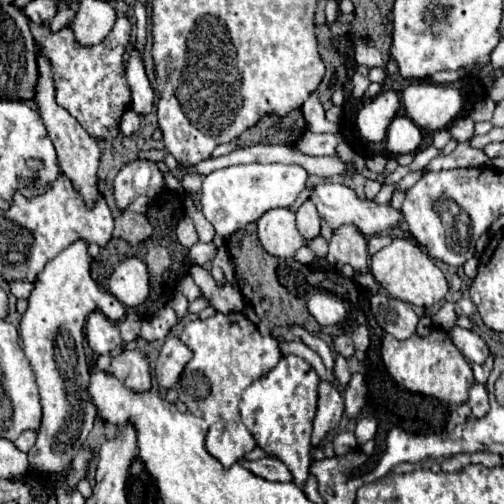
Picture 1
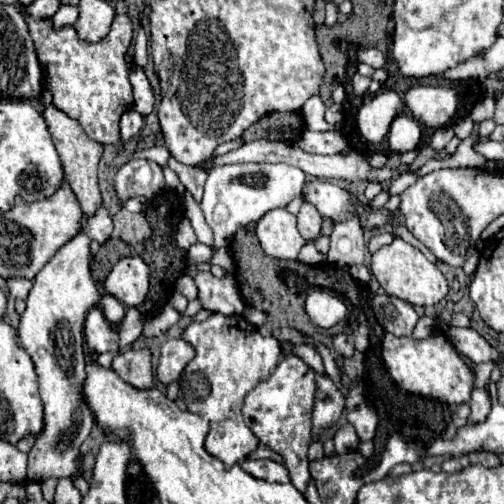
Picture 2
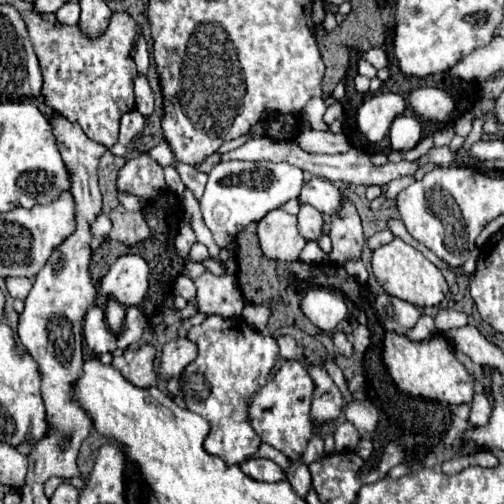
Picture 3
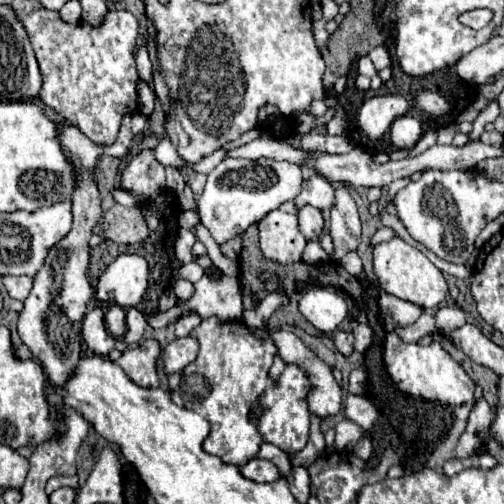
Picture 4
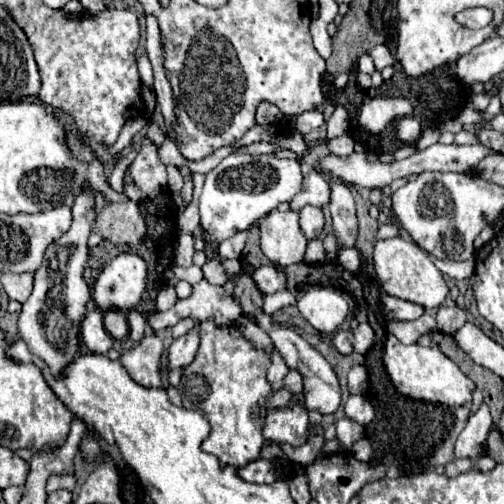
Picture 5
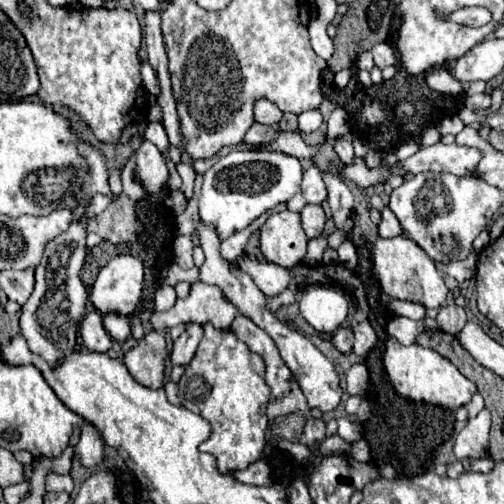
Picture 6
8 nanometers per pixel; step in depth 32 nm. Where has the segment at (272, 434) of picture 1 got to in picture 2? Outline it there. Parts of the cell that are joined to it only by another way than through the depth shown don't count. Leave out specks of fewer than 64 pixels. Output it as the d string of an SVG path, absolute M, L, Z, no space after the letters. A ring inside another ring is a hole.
M298 356L284 358L272 376L258 384L244 400L244 418L250 430L258 436L262 444L268 444L272 450L284 456L284 464L290 474L290 482L298 488L298 492L306 492L310 482L306 450L312 440L312 404L314 404L314 370L304 364Z

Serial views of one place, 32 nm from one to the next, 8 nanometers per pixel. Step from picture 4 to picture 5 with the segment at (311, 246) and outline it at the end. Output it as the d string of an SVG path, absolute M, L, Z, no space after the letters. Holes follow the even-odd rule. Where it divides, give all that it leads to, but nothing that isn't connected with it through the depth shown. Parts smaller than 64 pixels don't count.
M310 240L308 242L308 250L306 250L306 256L304 256L304 262L306 264L324 262L324 244L322 244L322 240Z

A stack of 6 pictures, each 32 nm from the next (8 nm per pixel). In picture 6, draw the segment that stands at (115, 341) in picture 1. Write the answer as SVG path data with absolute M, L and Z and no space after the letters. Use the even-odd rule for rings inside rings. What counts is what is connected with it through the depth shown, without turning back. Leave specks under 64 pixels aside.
M90 312L84 316L84 320L80 322L80 336L84 346L92 352L108 352L114 342L102 324L100 312Z

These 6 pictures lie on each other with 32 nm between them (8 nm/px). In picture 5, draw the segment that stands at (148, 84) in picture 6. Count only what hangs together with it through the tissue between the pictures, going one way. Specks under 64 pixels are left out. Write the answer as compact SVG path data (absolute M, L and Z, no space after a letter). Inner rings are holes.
M138 56L138 70L140 70L140 78L142 78L142 84L146 88L152 88L154 92L154 76L152 76L152 66L148 62L146 56Z

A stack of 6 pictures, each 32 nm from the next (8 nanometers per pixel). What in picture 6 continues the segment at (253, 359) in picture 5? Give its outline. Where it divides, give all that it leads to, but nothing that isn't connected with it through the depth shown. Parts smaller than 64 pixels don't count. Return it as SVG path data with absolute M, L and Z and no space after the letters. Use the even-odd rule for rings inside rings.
M204 324L204 338L200 340L194 360L186 366L180 378L180 404L192 412L198 412L212 426L210 438L200 444L202 452L216 458L220 472L234 472L248 468L264 456L268 418L264 406L270 398L270 388L264 384L264 360L252 354L232 330L214 330Z

